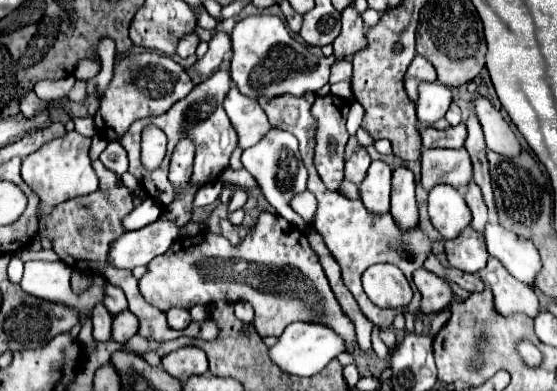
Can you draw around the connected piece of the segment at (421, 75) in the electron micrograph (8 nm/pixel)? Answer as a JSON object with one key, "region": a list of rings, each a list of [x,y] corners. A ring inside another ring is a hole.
{"region":[[[416,55],[404,75],[404,91],[410,101],[416,101],[416,97],[418,97],[416,87],[422,81],[430,81],[430,83],[436,81],[436,71],[428,59],[422,59],[422,55]]]}

